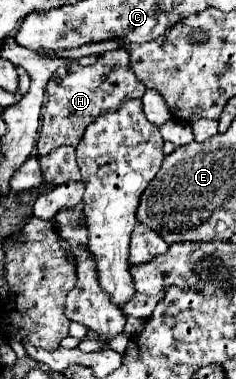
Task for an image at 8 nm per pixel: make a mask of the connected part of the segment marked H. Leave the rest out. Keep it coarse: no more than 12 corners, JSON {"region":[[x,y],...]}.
{"region":[[120,47],[48,81],[38,155],[146,87]]}

